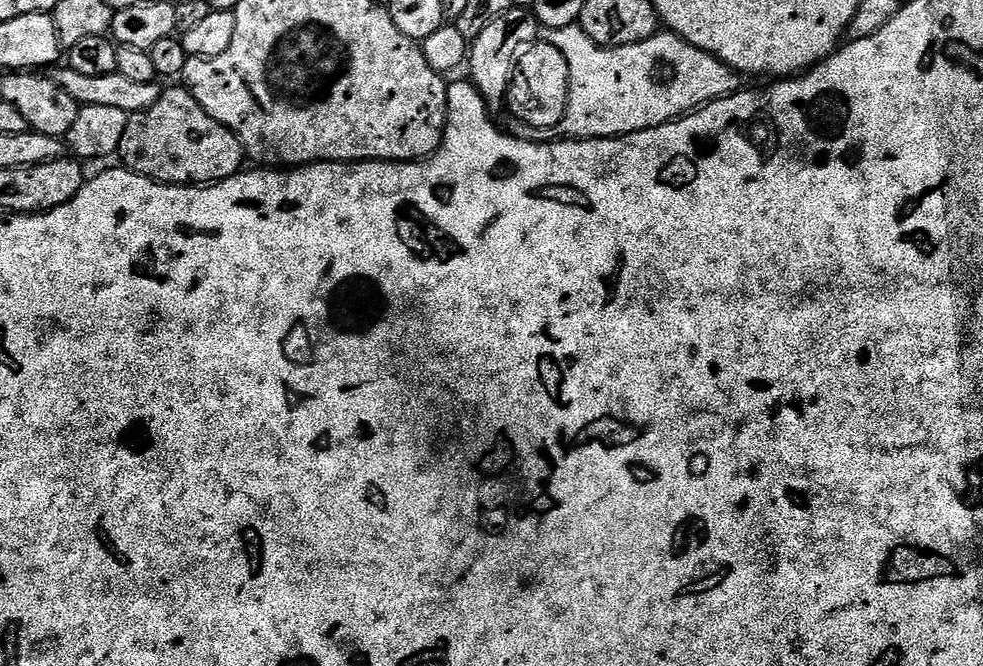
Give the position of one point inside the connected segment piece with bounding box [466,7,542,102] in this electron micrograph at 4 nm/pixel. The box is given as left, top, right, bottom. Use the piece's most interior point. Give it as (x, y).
(494, 55)

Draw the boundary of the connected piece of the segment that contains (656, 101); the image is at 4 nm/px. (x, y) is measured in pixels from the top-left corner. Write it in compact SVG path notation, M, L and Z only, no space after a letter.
M579 26L553 28L547 33L546 40L556 46L565 55L567 65L569 66L568 109L565 110L565 117L562 118L558 127L559 135L569 140L610 140L618 136L630 136L631 133L628 131L628 128L631 128L633 132L641 132L647 129L644 124L647 124L649 128L657 128L658 126L667 124L664 116L670 117L671 121L678 120L681 116L695 109L702 108L705 104L711 104L712 101L719 100L721 96L731 96L732 93L741 91L742 88L742 84L740 84L742 76L736 69L728 64L724 64L717 56L712 56L710 53L701 50L701 48L695 48L693 44L687 44L681 36L667 30L652 36L646 42L638 42L634 46L622 46L621 48L603 48L602 46L598 46Z

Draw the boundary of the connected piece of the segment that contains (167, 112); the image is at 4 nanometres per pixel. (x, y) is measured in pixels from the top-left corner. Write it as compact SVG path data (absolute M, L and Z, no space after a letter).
M168 86L161 91L154 106L129 115L118 153L119 159L124 159L121 160L123 167L147 180L173 186L219 184L237 175L246 164L240 139L209 116L187 87L172 87L176 86Z

